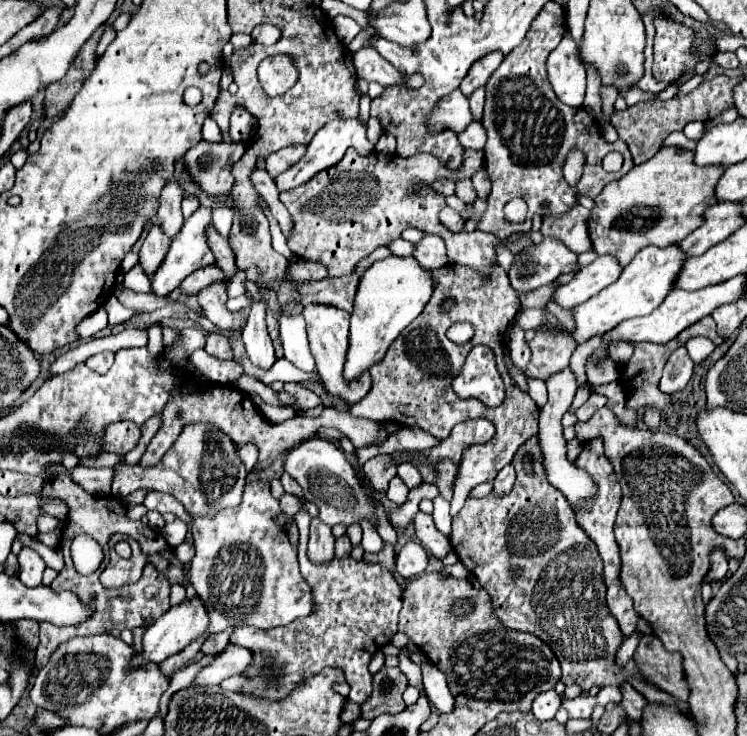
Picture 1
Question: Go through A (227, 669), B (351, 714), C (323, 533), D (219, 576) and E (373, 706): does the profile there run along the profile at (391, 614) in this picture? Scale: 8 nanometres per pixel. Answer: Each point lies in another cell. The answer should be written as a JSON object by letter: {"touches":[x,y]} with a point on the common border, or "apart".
{"A":{"touches":[250,652]},"B":{"touches":[353,700]},"C":{"touches":[306,549]},"D":{"touches":[298,617]},"E":{"touches":[371,691]}}

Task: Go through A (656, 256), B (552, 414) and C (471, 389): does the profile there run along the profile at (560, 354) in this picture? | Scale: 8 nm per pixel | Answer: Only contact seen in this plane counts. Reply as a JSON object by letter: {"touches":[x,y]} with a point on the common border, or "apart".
{"A":{"touches":[572,338]},"B":{"touches":[557,372]},"C":"apart"}

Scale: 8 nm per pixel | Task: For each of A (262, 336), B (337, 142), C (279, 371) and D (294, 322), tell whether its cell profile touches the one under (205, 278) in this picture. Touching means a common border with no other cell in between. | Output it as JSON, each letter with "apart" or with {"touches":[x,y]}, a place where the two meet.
{"A":"apart","B":"apart","C":"apart","D":"apart"}

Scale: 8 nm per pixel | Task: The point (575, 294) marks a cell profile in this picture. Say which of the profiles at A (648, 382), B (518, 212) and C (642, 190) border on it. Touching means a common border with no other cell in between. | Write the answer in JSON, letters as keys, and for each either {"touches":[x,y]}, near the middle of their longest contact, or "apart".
{"A":"apart","B":"apart","C":{"touches":[612,256]}}

